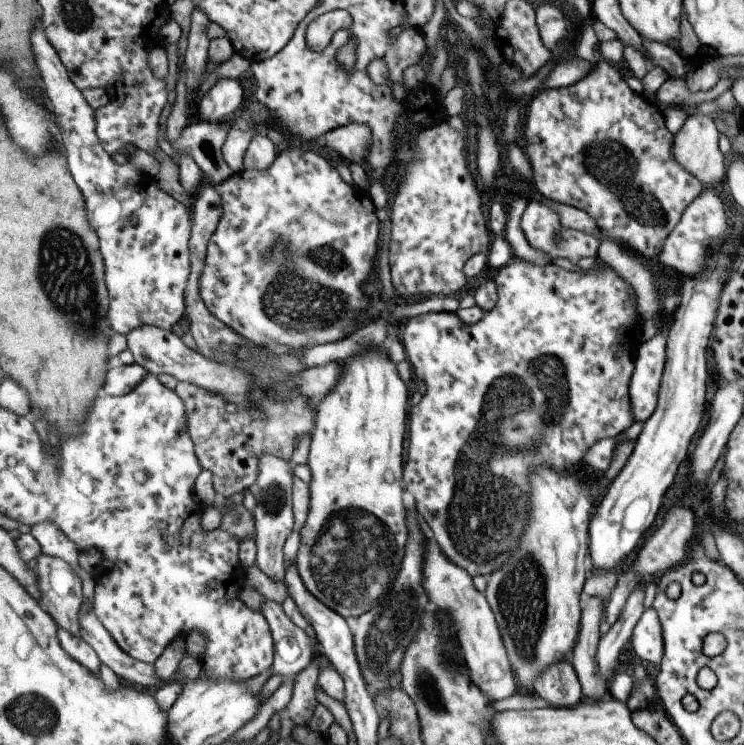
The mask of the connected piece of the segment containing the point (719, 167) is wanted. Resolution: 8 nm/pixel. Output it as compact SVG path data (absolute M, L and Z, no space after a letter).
M700 113L686 116L683 125L672 135L671 156L675 162L686 170L691 176L694 176L701 183L715 183L726 171L728 158L722 155L717 147L717 138L719 131L715 128L711 115L702 115Z

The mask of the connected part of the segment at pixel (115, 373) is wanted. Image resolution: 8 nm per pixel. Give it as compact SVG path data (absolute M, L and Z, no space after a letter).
M134 362L131 365L121 365L109 370L106 384L103 388L105 395L120 397L138 388L148 375L146 367Z

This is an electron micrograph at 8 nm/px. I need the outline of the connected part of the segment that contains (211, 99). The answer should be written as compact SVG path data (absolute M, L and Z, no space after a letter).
M219 79L204 96L198 98L198 117L216 123L229 121L246 105L244 100L245 92L239 79Z

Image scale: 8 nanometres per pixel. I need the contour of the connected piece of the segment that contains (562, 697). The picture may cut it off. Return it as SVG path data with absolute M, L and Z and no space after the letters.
M569 660L561 661L558 665L544 669L536 681L534 690L536 696L544 698L553 707L571 708L579 703L582 698L580 684Z

